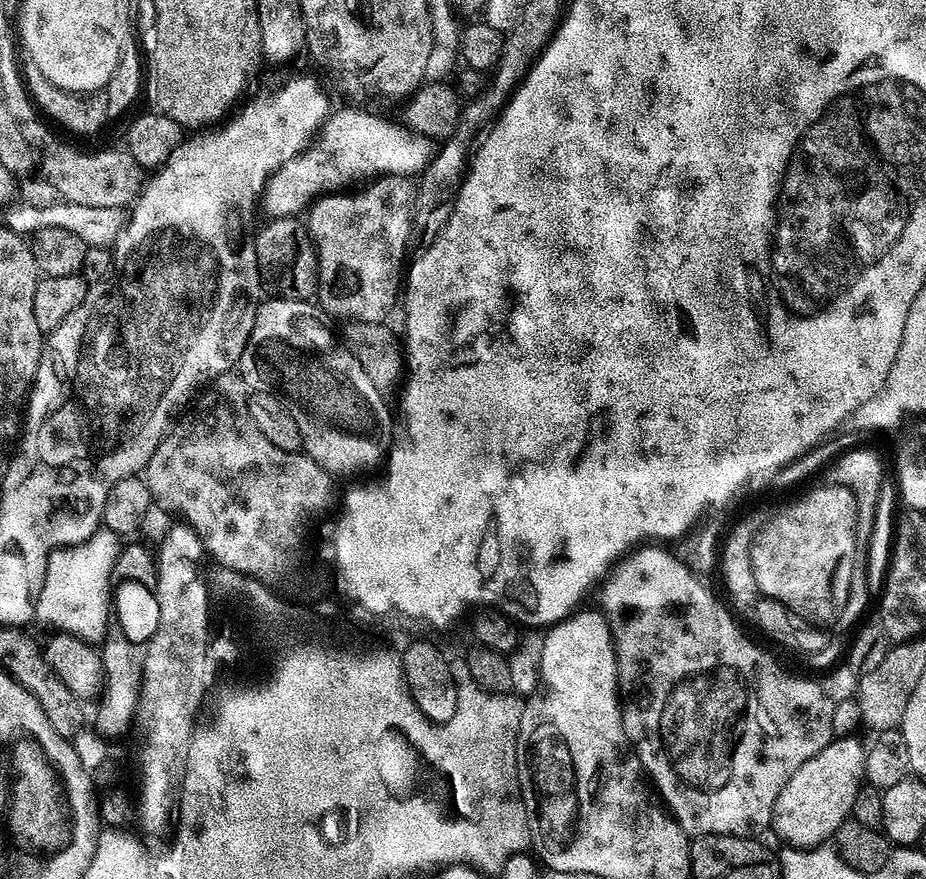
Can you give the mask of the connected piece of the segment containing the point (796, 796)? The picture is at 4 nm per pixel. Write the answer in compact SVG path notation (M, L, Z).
M833 738L825 748L818 750L814 758L802 762L798 770L790 777L790 782L782 786L782 794L778 794L778 802L774 802L772 811L771 831L776 831L785 841L785 845L794 848L815 848L831 841L836 835L838 826L849 819L854 806L854 798L864 780L864 753L865 745L859 744L856 738Z

